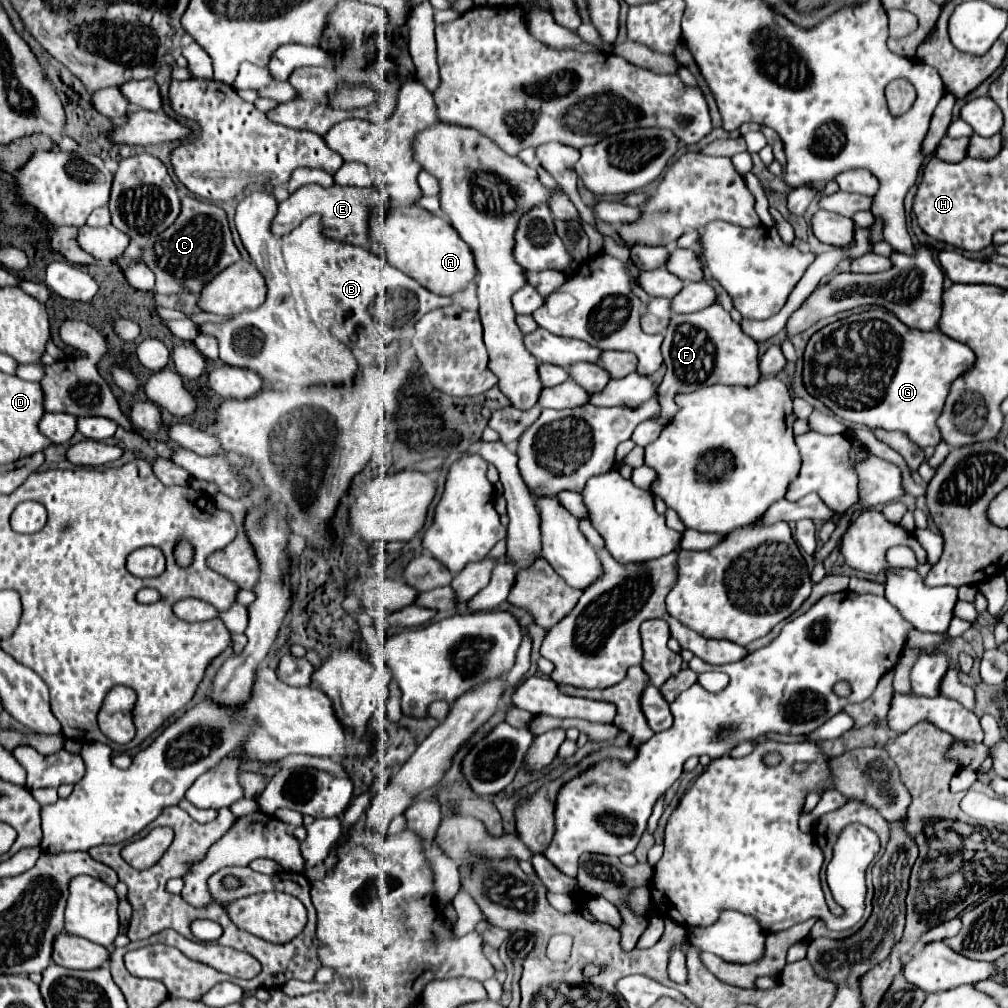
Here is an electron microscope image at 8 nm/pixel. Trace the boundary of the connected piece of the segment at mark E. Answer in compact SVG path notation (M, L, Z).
M307 184L279 204L277 214L271 222L271 232L277 238L283 238L283 234L297 228L305 218L309 218L313 214L319 214L323 234L327 238L347 242L347 244L367 246L369 244L367 216L371 212L371 208L381 208L385 204L387 204L387 196L383 192L379 192L377 188L363 188L361 190L361 188L343 188L343 186L337 186L337 184L331 186L331 188L321 188L319 184Z

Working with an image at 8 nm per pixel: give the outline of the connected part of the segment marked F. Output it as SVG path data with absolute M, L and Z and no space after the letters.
M719 304L693 314L673 314L667 326L665 340L661 346L667 374L659 386L659 406L661 410L651 418L673 418L679 410L673 402L677 392L693 392L711 384L731 384L731 386L753 386L761 378L757 344L753 338L745 336L737 322L731 320Z

